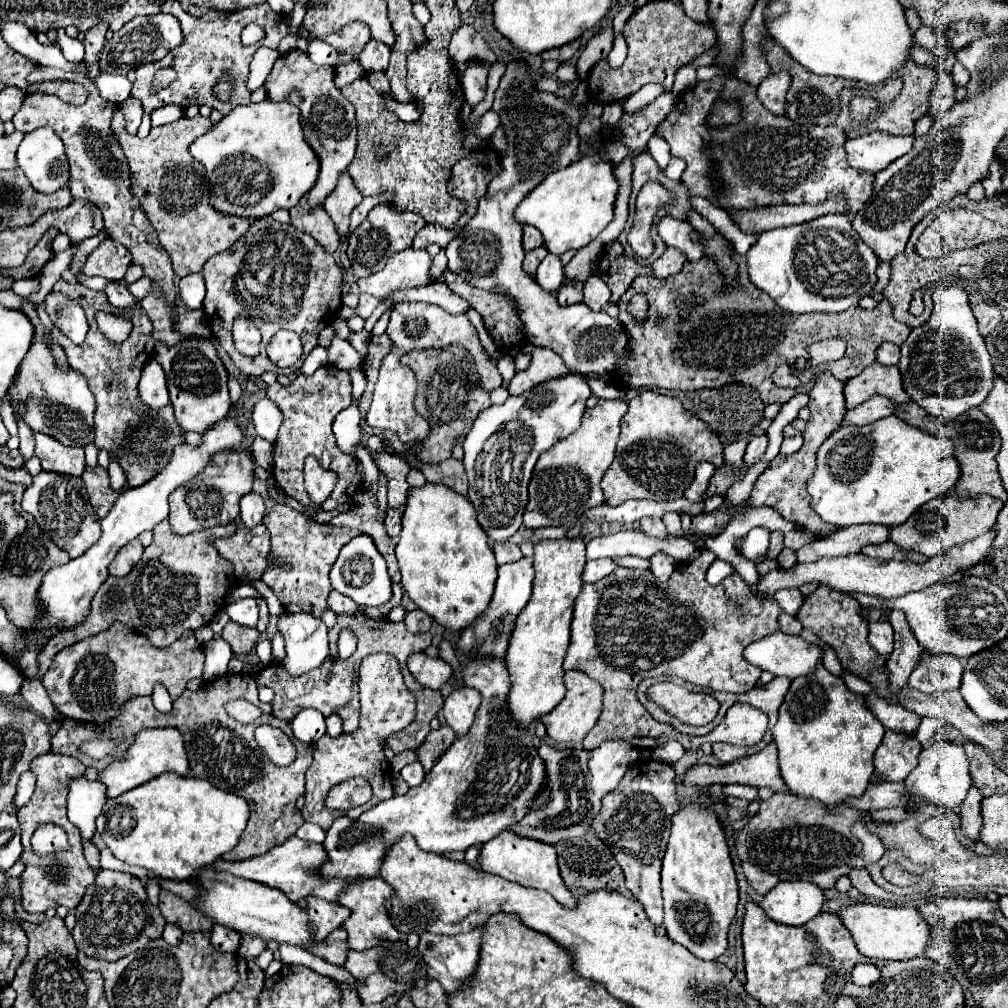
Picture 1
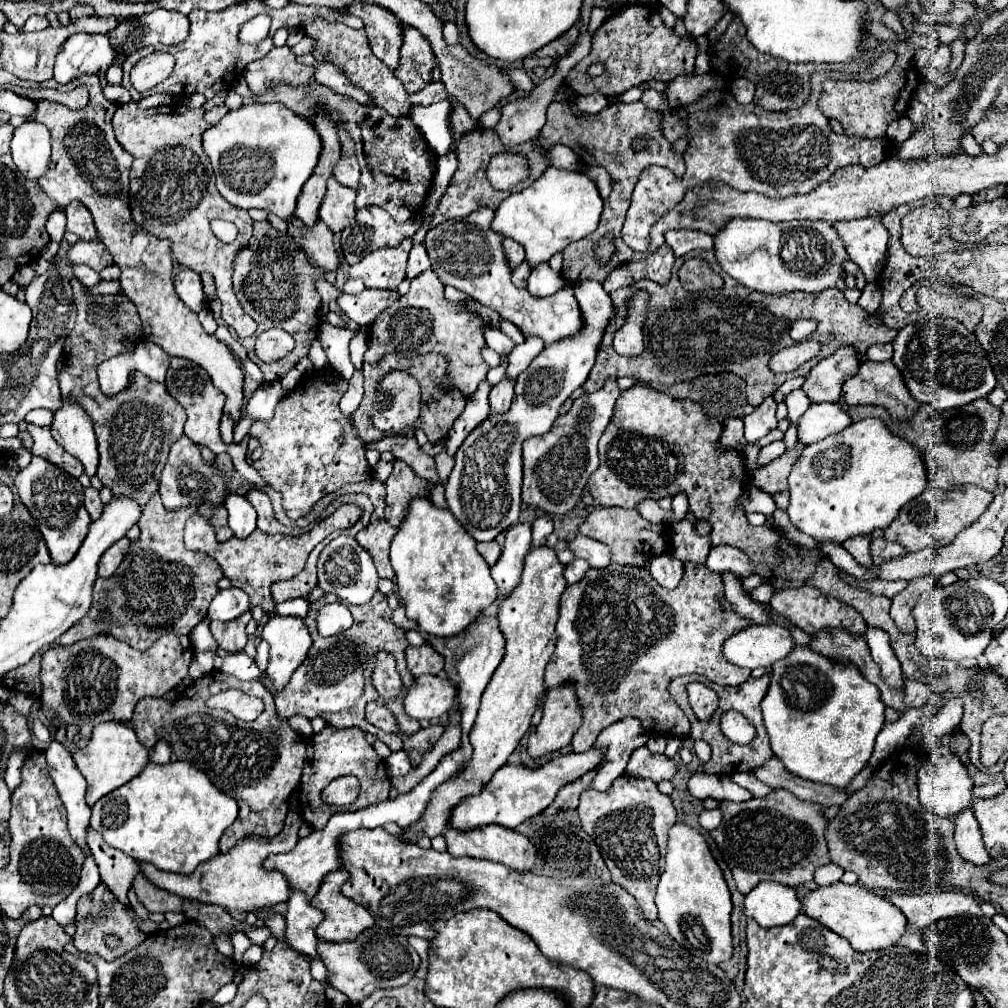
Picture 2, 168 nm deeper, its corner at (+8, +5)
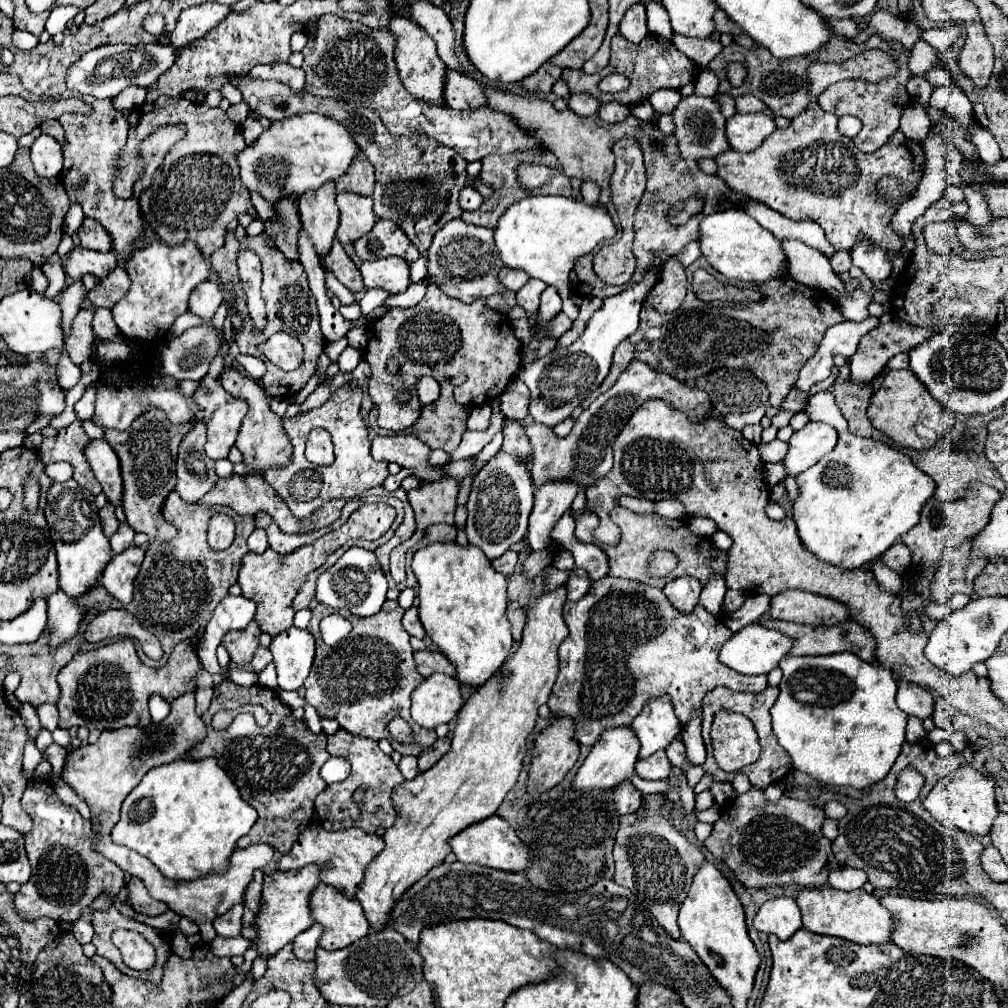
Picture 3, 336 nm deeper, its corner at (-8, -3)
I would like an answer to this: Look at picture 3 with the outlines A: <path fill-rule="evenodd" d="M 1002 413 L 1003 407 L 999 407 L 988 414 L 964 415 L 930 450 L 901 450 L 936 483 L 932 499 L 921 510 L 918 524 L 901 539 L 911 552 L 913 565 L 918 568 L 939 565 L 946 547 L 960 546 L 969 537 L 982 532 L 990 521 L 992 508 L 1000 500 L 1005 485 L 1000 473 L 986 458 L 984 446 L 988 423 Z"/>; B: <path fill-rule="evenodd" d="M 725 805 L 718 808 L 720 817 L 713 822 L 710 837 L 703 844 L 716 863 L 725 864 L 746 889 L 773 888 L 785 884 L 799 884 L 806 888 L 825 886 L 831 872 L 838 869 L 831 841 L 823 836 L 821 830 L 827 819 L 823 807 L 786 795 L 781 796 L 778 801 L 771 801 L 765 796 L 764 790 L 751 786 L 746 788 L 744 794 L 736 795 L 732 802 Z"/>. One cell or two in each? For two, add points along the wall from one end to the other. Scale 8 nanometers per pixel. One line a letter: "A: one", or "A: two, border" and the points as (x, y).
A: two, border (1000, 493), (993, 486), (975, 480), (961, 497), (953, 501), (931, 500)
B: one

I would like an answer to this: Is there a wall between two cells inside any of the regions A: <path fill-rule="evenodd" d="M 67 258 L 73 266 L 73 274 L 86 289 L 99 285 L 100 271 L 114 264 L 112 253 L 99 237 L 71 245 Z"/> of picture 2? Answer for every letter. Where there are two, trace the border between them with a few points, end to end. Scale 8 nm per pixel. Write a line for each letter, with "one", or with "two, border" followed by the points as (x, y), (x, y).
A: two, border (72, 265), (84, 264), (99, 272)

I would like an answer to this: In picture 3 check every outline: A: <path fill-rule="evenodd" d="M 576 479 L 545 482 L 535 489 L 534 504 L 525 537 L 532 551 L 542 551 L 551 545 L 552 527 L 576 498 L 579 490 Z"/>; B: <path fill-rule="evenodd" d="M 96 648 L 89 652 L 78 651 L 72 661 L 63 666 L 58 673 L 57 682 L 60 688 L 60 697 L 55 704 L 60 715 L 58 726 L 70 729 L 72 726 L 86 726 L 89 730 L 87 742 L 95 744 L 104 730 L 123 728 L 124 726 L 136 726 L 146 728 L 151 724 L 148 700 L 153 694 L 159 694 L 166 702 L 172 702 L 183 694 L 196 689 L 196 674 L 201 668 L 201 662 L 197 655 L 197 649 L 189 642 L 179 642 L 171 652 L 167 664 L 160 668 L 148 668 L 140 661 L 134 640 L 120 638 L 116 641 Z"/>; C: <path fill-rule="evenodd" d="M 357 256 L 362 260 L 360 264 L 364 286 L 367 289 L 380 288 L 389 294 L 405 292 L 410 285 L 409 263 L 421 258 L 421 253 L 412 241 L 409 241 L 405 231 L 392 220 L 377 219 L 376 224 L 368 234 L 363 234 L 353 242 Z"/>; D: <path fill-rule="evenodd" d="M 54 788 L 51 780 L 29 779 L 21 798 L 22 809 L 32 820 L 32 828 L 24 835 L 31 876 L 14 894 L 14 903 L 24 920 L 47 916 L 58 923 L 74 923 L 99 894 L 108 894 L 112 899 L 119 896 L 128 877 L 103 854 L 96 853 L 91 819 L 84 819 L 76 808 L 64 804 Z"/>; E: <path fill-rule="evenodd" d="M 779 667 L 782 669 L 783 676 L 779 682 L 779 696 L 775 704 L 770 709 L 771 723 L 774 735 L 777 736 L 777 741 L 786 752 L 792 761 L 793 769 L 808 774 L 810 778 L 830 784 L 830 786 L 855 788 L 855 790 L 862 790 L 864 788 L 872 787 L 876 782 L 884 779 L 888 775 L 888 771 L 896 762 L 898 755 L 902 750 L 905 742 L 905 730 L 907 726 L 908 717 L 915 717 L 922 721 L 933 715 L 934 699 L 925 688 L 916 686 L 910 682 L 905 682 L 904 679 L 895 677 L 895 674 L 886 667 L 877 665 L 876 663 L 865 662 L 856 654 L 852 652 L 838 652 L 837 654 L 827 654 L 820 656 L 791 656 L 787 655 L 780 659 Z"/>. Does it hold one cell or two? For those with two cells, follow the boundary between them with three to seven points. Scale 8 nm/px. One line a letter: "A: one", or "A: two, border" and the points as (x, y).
A: one
B: one
C: two, border (363, 261), (395, 255), (402, 257), (408, 263)
D: one
E: two, border (898, 678), (896, 680), (898, 688), (894, 699), (896, 704), (908, 716)

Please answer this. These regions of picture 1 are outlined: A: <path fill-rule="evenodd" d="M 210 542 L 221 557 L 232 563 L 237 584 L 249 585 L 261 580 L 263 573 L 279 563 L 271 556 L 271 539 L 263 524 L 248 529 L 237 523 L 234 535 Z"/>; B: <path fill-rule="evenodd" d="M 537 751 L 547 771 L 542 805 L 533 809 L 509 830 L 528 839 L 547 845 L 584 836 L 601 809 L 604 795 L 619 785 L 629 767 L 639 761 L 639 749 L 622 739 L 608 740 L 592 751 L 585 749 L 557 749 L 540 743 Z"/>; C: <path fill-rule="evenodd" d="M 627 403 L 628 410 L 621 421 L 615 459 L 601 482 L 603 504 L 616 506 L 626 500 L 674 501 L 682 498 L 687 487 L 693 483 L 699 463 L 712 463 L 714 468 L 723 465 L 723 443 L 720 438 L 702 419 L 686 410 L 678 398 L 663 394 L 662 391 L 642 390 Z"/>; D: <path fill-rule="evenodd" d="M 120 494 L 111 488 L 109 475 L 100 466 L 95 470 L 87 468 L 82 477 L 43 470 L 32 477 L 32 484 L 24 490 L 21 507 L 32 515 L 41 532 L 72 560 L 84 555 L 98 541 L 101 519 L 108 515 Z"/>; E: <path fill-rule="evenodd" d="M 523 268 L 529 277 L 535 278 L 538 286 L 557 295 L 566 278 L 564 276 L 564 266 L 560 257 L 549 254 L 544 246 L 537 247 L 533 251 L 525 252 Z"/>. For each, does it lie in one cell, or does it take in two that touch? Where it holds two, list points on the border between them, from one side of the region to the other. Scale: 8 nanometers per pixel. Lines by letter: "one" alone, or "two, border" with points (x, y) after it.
A: one
B: one
C: one
D: two, border (81, 477), (88, 501), (100, 520)
E: two, border (548, 253), (537, 266), (534, 274), (535, 277)

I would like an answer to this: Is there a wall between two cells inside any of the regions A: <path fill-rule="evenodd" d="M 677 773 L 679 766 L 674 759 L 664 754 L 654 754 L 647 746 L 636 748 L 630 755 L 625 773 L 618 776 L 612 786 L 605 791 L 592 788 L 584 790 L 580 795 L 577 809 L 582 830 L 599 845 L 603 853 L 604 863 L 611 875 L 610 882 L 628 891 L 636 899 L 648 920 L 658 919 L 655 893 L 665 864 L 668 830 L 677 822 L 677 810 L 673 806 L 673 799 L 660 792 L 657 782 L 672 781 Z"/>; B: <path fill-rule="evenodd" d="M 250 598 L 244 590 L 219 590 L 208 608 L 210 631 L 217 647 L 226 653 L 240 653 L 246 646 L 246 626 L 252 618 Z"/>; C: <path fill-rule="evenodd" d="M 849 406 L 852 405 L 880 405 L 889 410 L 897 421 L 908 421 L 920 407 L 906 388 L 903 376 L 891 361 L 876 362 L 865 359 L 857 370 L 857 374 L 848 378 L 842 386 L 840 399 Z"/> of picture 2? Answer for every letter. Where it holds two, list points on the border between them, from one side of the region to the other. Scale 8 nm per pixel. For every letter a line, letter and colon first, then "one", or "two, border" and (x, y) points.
A: two, border (625, 773), (635, 777), (646, 777), (656, 782)
B: two, border (249, 611), (227, 621), (219, 621), (217, 619), (211, 621)
C: one

